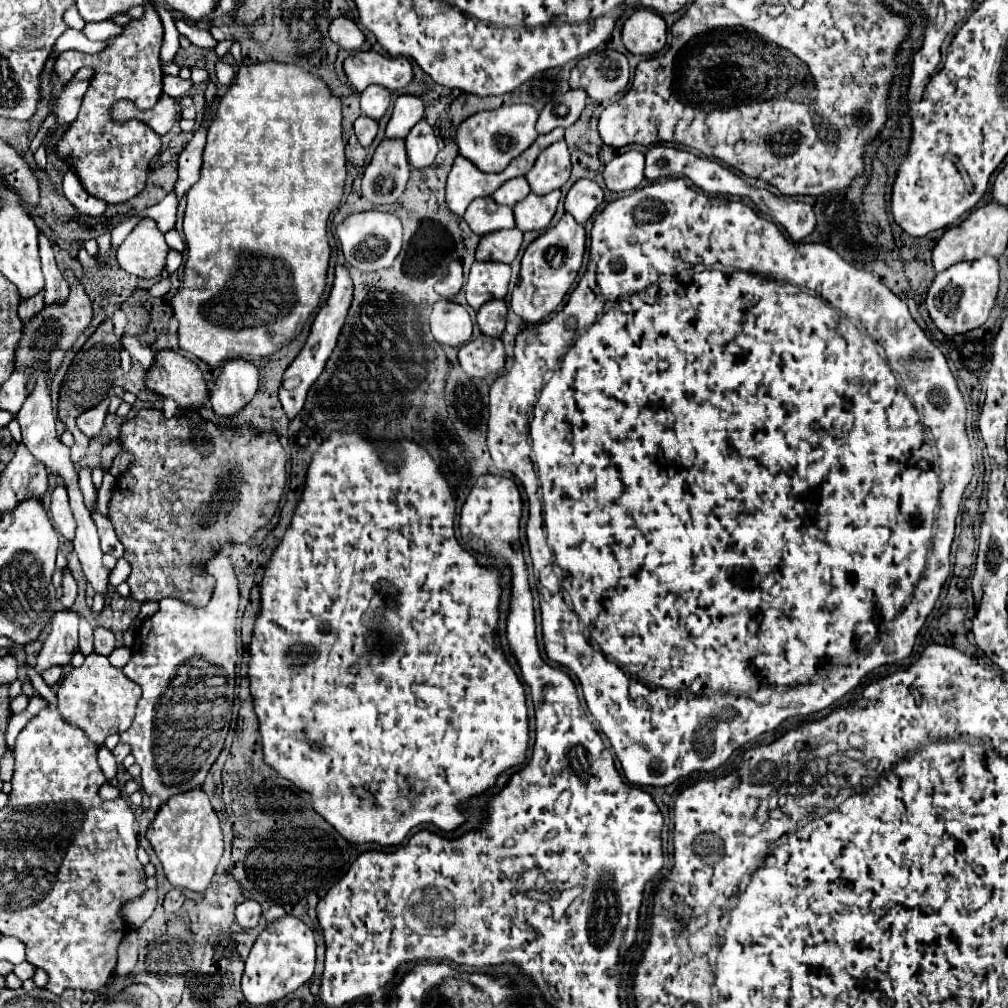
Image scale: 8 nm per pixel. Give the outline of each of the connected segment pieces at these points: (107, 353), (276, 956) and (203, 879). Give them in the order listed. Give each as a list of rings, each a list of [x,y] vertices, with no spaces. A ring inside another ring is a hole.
[[[106,318],[96,332],[86,340],[86,344],[82,346],[82,350],[74,356],[62,388],[60,388],[60,404],[58,404],[58,418],[66,424],[66,428],[72,432],[74,436],[74,446],[72,446],[72,462],[78,462],[88,448],[88,438],[76,428],[76,418],[86,412],[88,408],[94,408],[96,404],[100,404],[100,400],[104,400],[114,384],[114,372],[120,366],[120,352],[122,352],[122,340],[114,334],[114,324],[110,318]]]
[[[284,916],[266,926],[266,930],[254,942],[250,956],[246,958],[246,968],[242,976],[242,994],[246,1002],[254,1006],[270,1004],[296,992],[314,974],[316,942],[314,932],[298,918]]]
[[[192,788],[164,802],[156,818],[148,826],[146,838],[150,840],[154,852],[158,854],[164,866],[164,874],[172,886],[194,892],[202,892],[208,888],[214,876],[214,868],[220,862],[224,842],[218,816],[210,806],[208,796],[200,788]]]

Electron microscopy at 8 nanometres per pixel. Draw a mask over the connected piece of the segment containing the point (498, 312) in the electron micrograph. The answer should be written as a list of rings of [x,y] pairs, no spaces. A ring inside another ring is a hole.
[[[492,300],[478,310],[478,326],[486,336],[500,336],[506,326],[504,300]]]

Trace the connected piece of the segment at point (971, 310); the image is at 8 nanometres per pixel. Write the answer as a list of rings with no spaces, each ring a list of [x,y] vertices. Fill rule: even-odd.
[[[984,256],[974,262],[954,264],[952,268],[940,272],[928,290],[926,306],[930,318],[934,320],[936,328],[946,336],[974,330],[988,320],[988,314],[996,302],[998,286],[1000,286],[1000,266],[994,256]]]

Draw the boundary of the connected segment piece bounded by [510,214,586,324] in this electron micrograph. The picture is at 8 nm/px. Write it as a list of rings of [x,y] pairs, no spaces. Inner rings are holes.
[[[564,214],[554,228],[546,230],[526,248],[522,256],[520,280],[512,290],[512,302],[510,302],[512,310],[522,320],[538,324],[558,308],[558,304],[564,300],[566,292],[570,290],[570,286],[578,276],[584,256],[584,244],[586,244],[584,228],[576,224],[576,220],[570,214]]]

